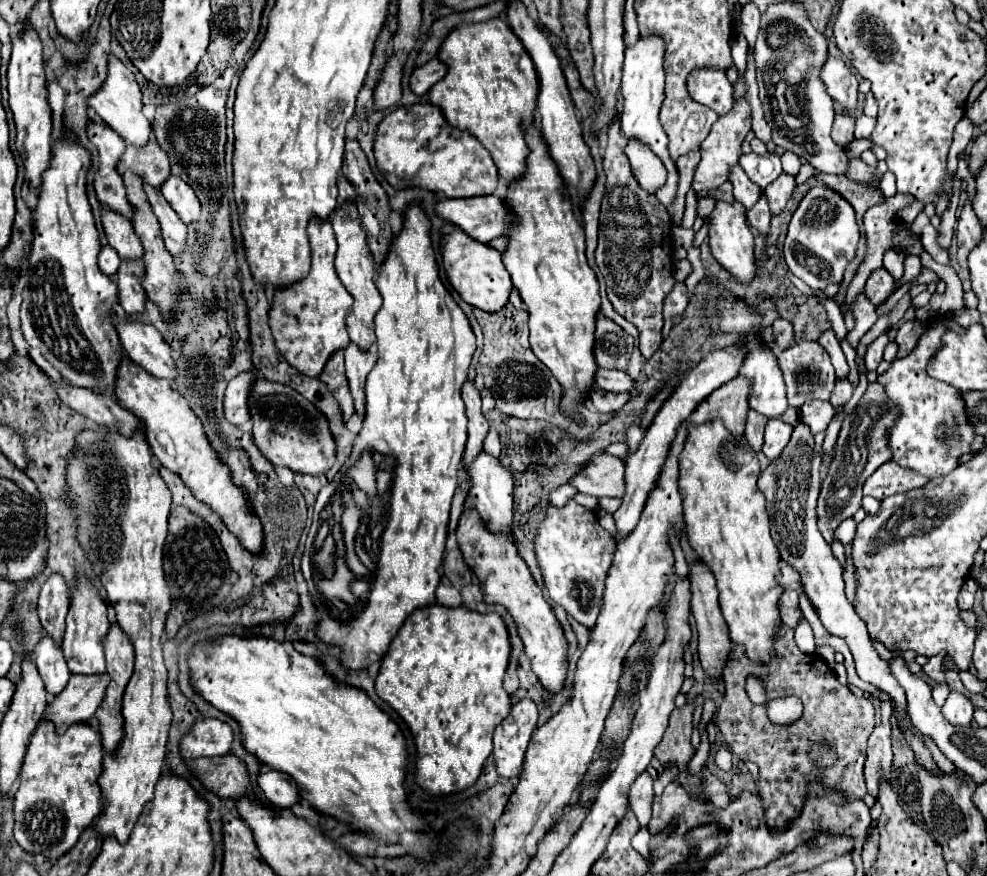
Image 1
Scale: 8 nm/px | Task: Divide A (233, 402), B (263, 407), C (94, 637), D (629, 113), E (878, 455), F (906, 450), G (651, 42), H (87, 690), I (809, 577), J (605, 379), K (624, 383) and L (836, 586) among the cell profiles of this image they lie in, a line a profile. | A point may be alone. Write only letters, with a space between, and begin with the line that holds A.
A
B
C
D G
E
F
H
I L
J K

